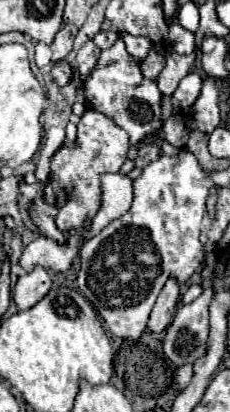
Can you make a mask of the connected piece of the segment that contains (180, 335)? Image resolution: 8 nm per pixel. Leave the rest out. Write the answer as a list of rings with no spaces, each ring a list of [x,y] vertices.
[[[205,288],[203,294],[191,304],[183,304],[177,310],[175,320],[167,328],[163,340],[165,356],[173,366],[185,362],[195,362],[205,352],[205,342],[209,336],[209,302],[213,298],[213,288]]]

